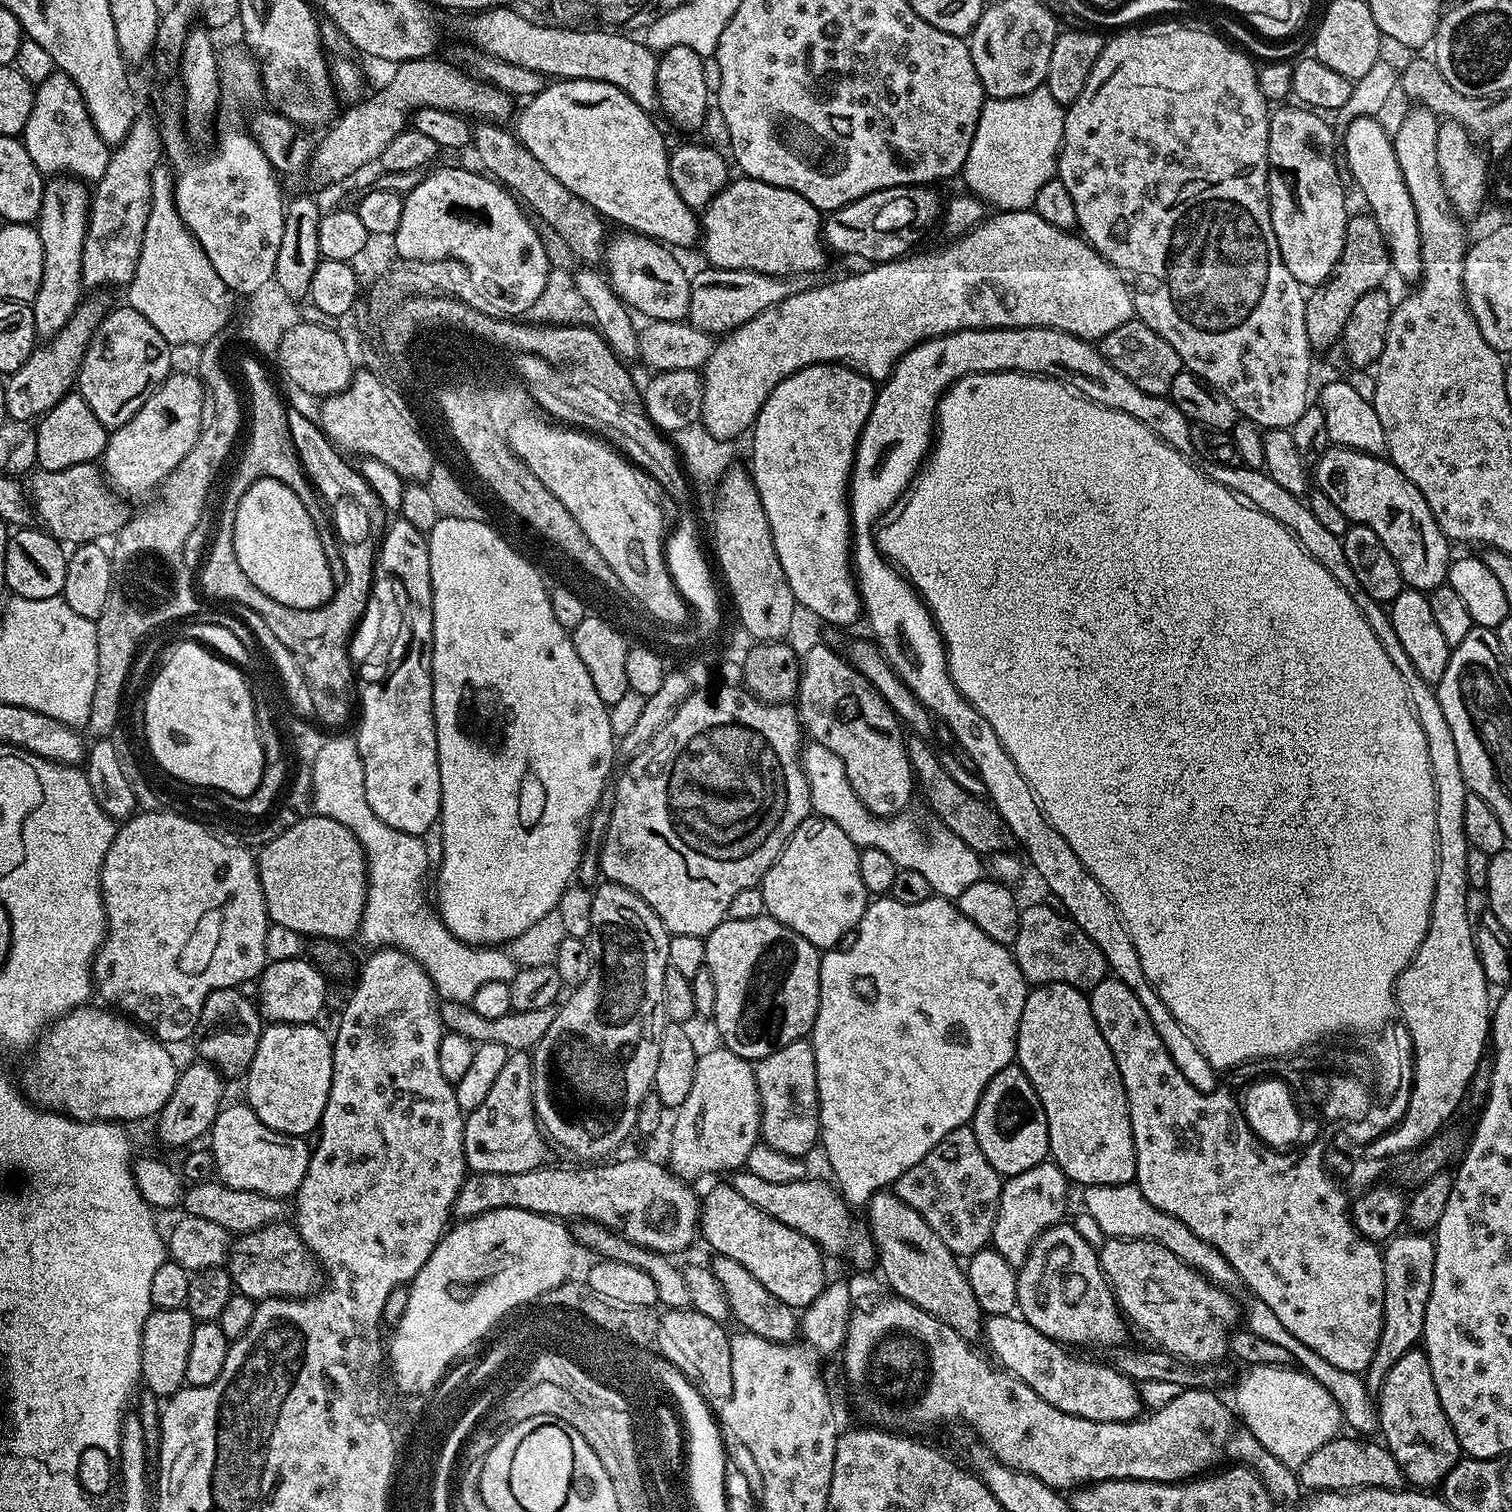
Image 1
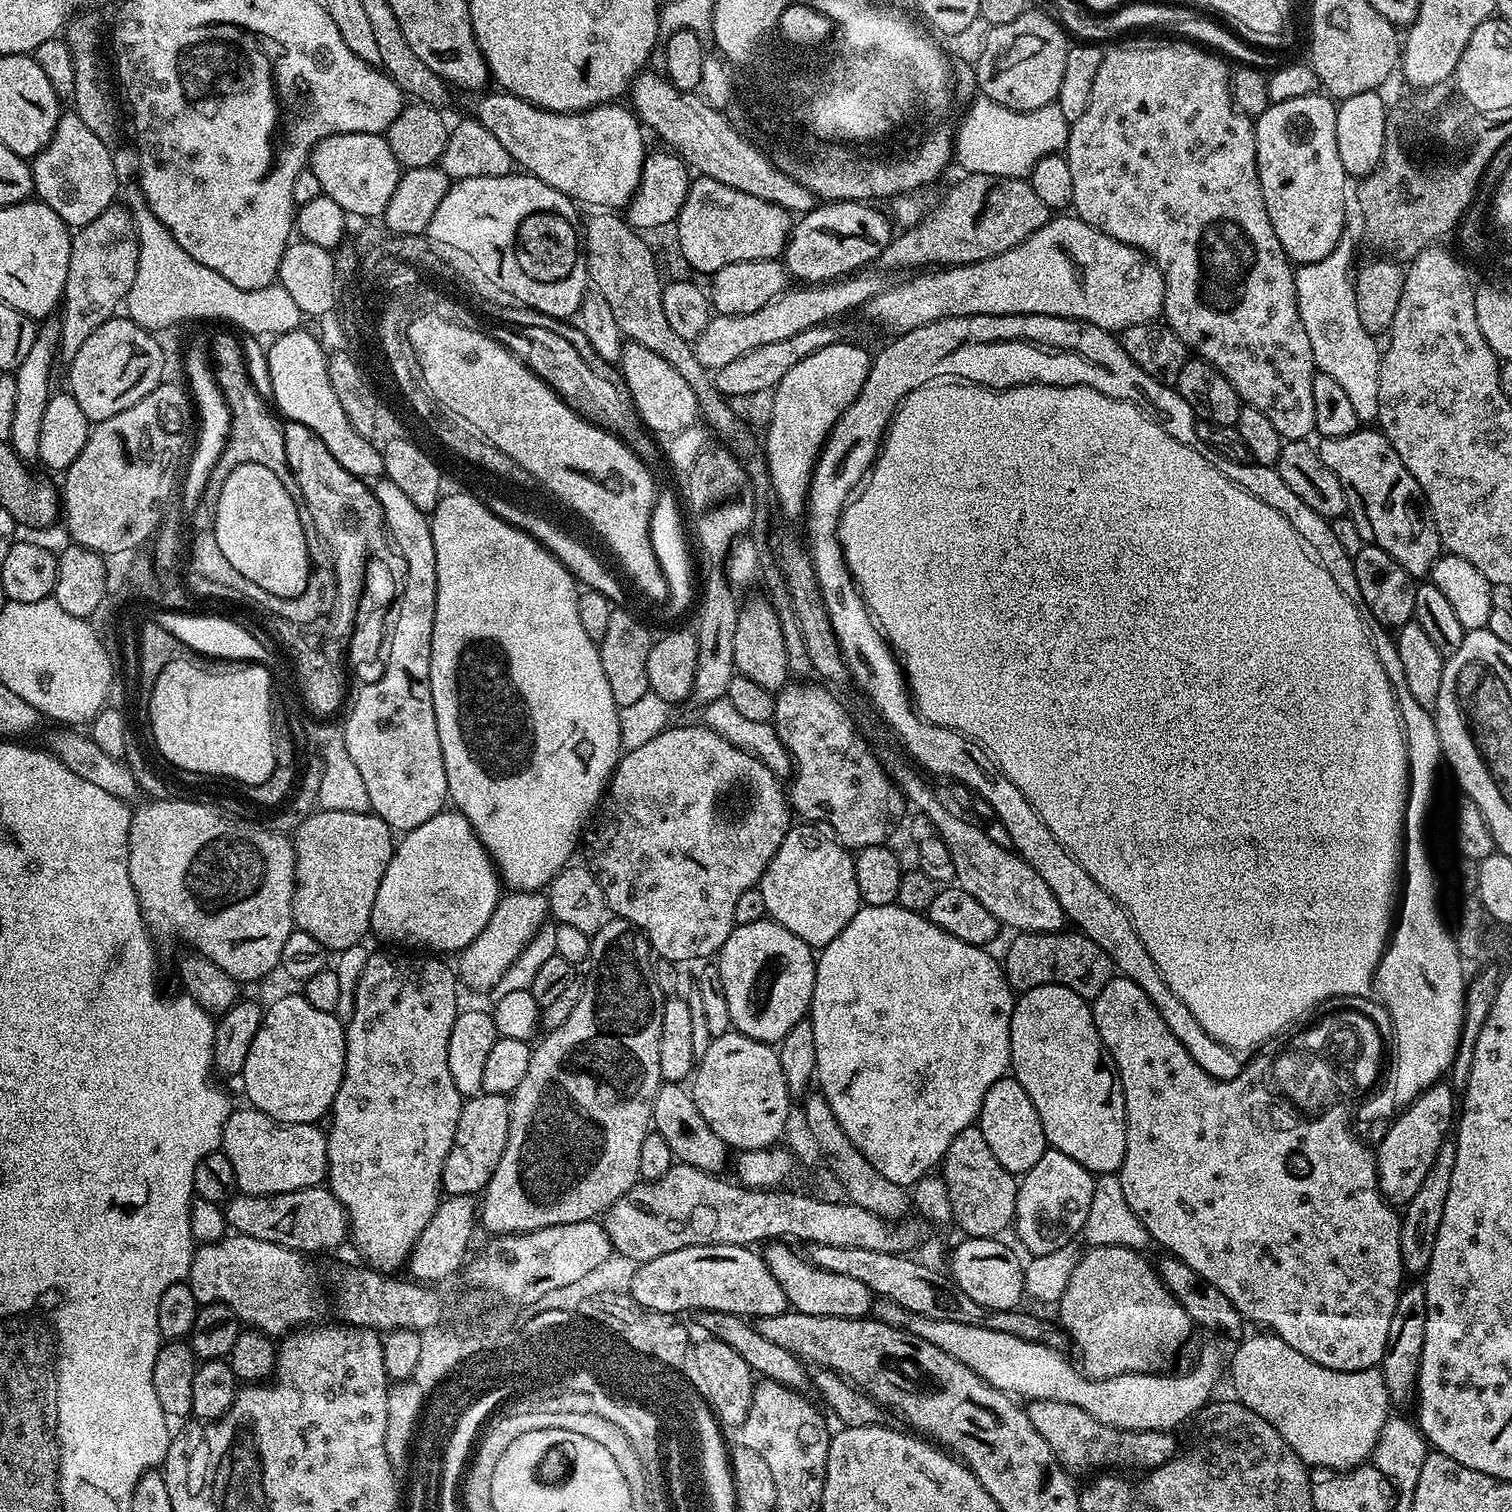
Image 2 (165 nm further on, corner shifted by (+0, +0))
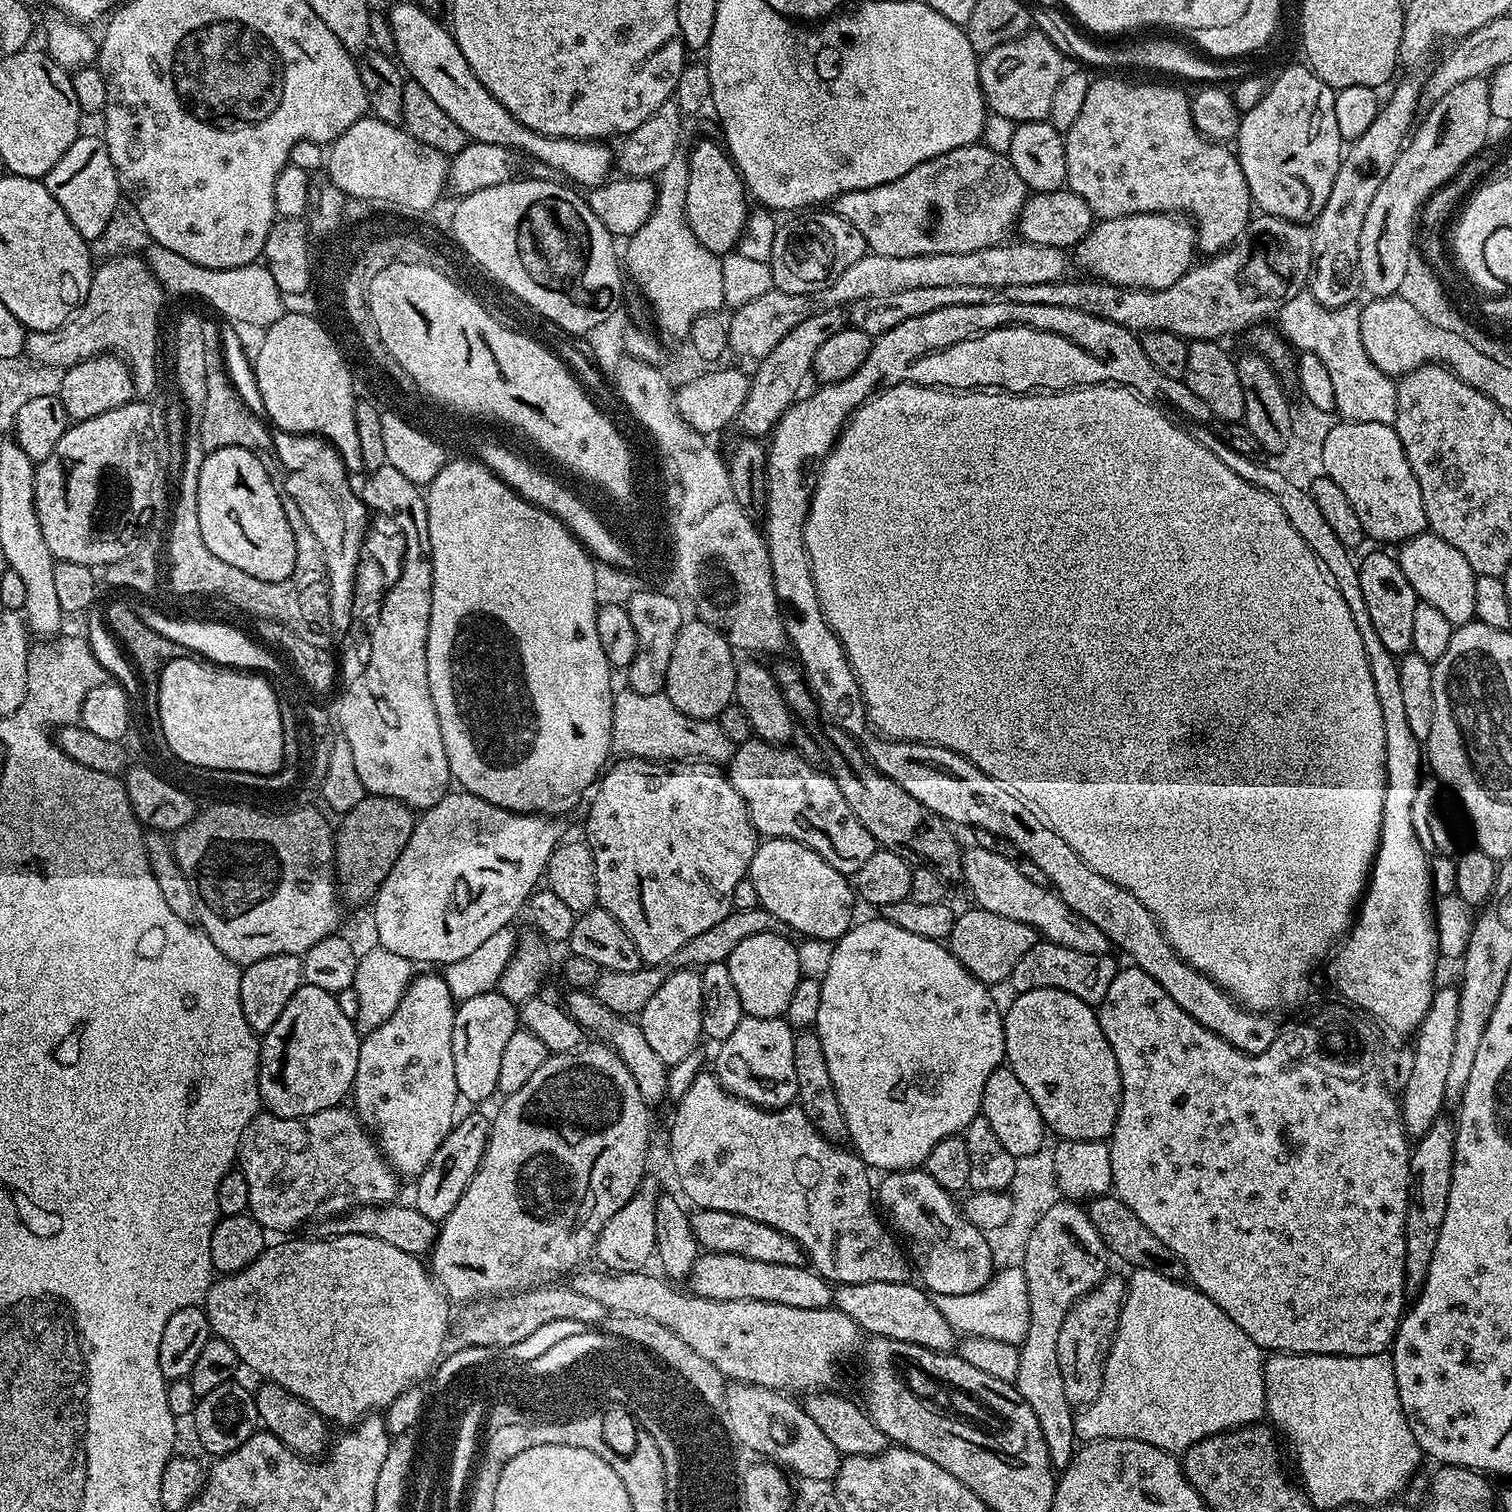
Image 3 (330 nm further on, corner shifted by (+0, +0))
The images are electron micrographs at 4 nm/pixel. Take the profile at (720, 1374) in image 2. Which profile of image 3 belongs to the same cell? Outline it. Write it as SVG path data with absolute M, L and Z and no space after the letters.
M732 1382L724 1394L724 1431L734 1445L741 1444L760 1456L770 1456L781 1469L797 1472L808 1480L835 1481L842 1459L840 1452L822 1434L822 1426L791 1395L775 1388Z

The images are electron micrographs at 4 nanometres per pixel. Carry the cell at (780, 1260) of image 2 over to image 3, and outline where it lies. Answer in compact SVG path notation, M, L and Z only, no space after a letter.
M894 1282L842 1284L835 1289L834 1307L842 1314L849 1316L860 1327L861 1333L867 1334L869 1337L885 1336L886 1338L894 1338L898 1342L910 1342L918 1346L926 1346L935 1352L951 1353L958 1340L957 1333L953 1331L950 1322L942 1316L937 1306L934 1306L931 1295L923 1287L917 1286L915 1288L914 1284L912 1282L906 1284L895 1284Z

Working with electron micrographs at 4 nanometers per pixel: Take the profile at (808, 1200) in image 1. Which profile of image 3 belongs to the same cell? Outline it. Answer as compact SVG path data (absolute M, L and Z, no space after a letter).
M572 990L567 994L569 996L566 1011L580 1023L581 1028L591 1035L593 1032L596 1035L593 1037L597 1041L603 1042L613 1052L617 1052L622 1062L626 1062L626 1070L634 1074L634 1082L638 1082L638 1094L642 1094L645 1104L655 1106L660 1099L665 1099L668 1091L669 1065L664 1064L662 1058L658 1058L658 1054L654 1054L654 1049L650 1047L650 1042L646 1042L646 1034L642 1034L639 1023L635 1019L614 1014L610 1006L598 1002L596 996L589 991Z

